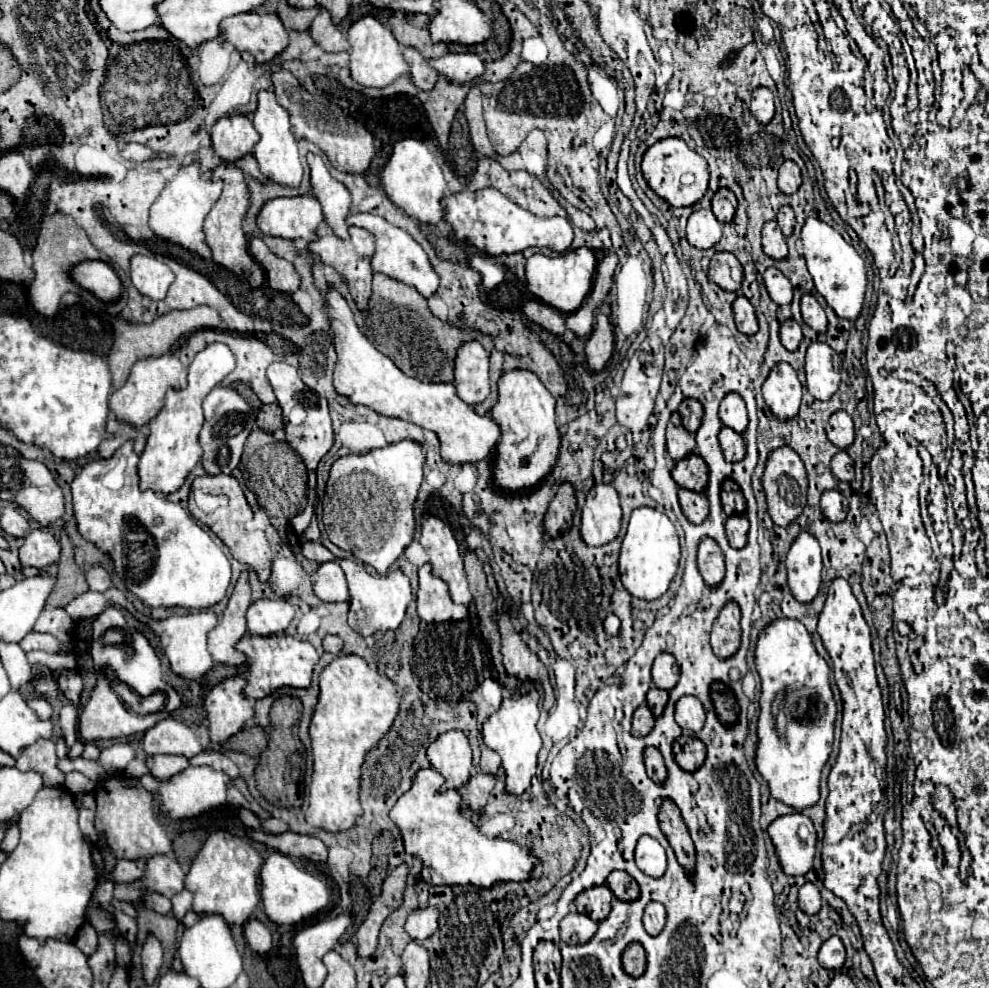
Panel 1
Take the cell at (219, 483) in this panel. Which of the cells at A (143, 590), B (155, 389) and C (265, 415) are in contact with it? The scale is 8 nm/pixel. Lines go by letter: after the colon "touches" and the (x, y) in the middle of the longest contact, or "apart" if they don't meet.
A: touches (200, 523)
B: apart
C: apart

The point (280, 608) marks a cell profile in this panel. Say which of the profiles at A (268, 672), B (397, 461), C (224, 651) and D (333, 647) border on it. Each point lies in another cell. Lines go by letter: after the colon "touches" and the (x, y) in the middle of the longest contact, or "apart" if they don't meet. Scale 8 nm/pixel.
A: touches (265, 635)
B: apart
C: touches (245, 617)
D: apart

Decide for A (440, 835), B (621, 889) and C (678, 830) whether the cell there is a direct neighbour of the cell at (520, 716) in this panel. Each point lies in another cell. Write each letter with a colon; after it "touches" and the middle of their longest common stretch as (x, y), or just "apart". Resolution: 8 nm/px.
A: apart
B: apart
C: apart

